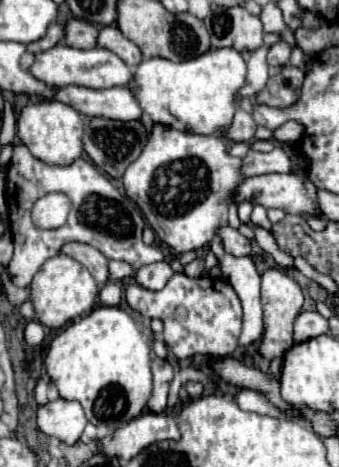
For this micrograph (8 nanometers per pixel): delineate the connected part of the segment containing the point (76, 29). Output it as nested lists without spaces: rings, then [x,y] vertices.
[[[71,18],[65,24],[65,38],[63,38],[63,42],[67,46],[73,46],[73,48],[93,48],[95,40],[97,40],[97,34],[99,34],[97,26],[89,24],[85,20]]]

